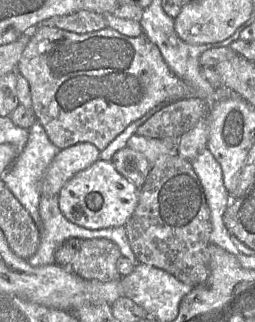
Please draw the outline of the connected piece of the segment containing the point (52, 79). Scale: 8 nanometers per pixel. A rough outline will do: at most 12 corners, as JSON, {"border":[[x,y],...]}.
{"border":[[38,25],[16,71],[60,150],[195,97],[145,35]]}

